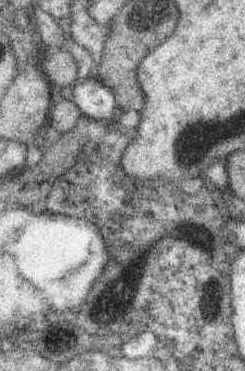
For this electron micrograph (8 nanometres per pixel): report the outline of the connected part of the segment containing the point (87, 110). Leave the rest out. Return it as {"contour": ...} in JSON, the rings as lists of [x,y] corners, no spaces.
{"contour":[[[96,74],[78,82],[73,94],[73,101],[80,106],[84,116],[115,123],[121,111],[116,94]]]}

